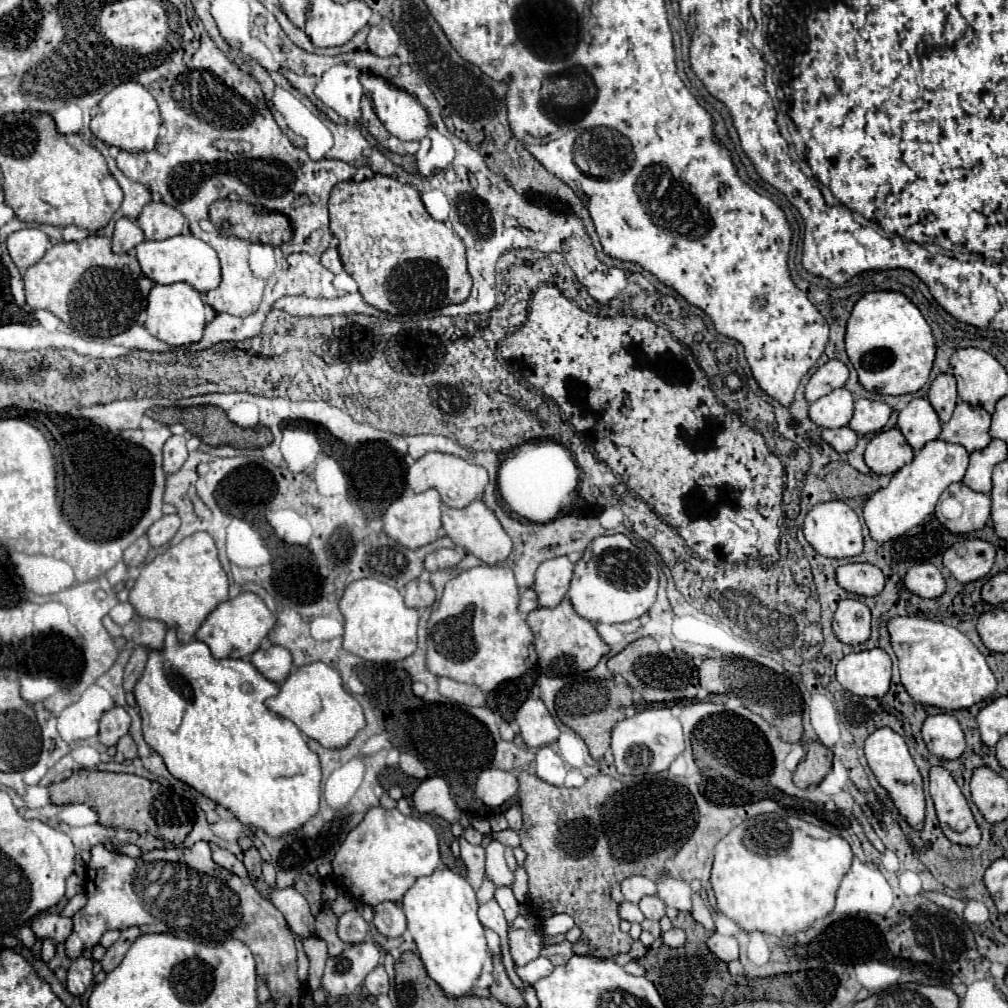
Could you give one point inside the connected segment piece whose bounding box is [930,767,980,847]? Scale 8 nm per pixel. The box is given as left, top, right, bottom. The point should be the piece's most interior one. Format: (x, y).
(956, 821)

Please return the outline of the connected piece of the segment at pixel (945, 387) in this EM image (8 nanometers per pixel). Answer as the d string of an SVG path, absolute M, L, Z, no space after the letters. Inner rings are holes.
M938 375L932 381L932 387L928 391L928 401L932 403L934 411L938 413L940 423L946 423L952 417L956 399L958 399L958 395L956 395L954 375Z

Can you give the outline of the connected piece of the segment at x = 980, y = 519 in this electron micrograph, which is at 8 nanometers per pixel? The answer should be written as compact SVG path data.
M952 483L942 499L946 497L954 497L960 505L962 505L962 515L958 519L946 519L940 509L936 509L936 519L950 531L956 535L962 533L970 533L970 531L978 531L986 525L988 517L990 517L990 497L984 493L976 493L970 487L966 487L964 483Z

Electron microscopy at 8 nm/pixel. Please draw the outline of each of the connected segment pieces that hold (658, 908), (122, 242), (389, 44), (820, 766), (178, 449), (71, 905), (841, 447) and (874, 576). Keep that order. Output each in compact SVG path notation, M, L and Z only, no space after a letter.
M644 897L640 901L640 911L644 913L646 919L654 919L654 921L660 921L666 913L664 913L664 903L658 899L658 897Z
M130 219L116 221L116 229L114 229L114 237L112 237L114 253L128 253L142 241L144 241L144 235L136 221L130 221Z
M382 19L382 21L378 21L376 25L370 27L366 45L368 45L368 51L374 53L374 55L378 55L378 57L396 55L398 35L392 29L392 25L388 23L388 19Z
M808 741L806 755L794 771L794 785L798 785L798 787L818 785L828 775L830 767L832 767L832 757L834 755L828 747L824 747L818 741Z
M172 435L166 443L164 443L164 473L166 475L172 475L176 473L186 457L188 457L188 451L186 451L186 437L184 435Z
M78 893L76 897L72 897L68 901L68 905L60 913L62 913L62 917L74 917L84 905L86 905L86 893Z
M850 427L840 429L822 429L822 439L838 453L848 453L856 447L858 435Z
M850 563L836 569L836 581L850 593L874 597L884 589L884 575L870 563Z

